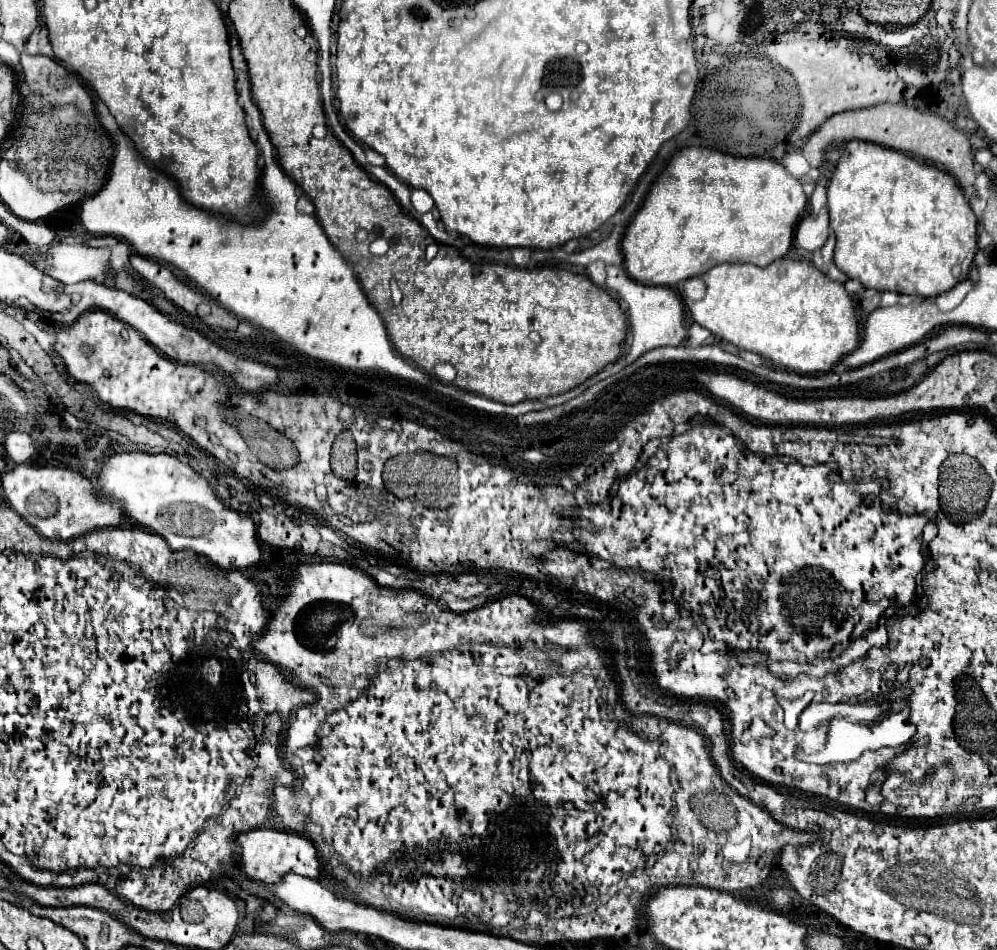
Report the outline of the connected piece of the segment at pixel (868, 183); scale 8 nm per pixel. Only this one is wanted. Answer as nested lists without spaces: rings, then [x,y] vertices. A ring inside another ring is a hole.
[[[851,141],[837,163],[827,199],[831,229],[837,235],[835,265],[867,289],[937,297],[969,277],[977,253],[977,217],[957,181],[943,169],[873,143]]]

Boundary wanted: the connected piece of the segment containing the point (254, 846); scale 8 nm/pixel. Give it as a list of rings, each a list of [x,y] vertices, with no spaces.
[[[253,829],[237,835],[235,841],[241,847],[241,869],[253,881],[275,883],[275,879],[279,879],[279,875],[285,873],[299,873],[309,879],[321,877],[323,867],[321,861],[317,859],[317,851],[313,843],[301,835],[273,831],[273,829]]]

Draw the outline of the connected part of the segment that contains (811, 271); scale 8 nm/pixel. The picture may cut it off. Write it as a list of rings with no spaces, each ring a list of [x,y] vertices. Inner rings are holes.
[[[779,259],[763,269],[757,265],[721,263],[701,279],[706,285],[703,299],[685,297],[686,281],[679,285],[693,319],[715,337],[743,351],[753,351],[777,367],[801,375],[827,373],[859,345],[859,323],[849,293],[813,263]]]

